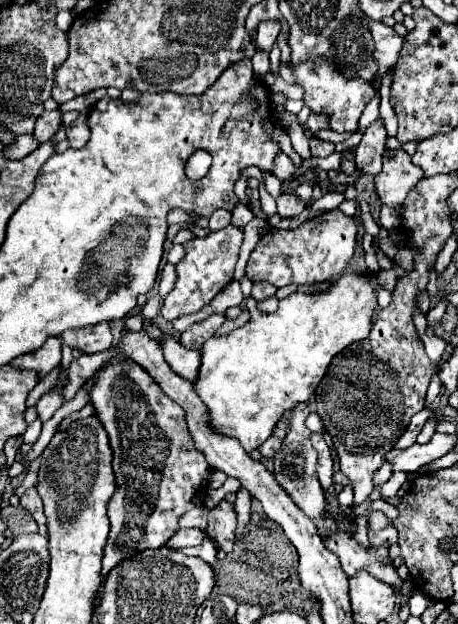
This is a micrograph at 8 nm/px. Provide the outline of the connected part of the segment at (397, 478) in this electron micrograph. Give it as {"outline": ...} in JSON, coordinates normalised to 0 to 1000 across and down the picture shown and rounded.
{"outline":[[[858,756],[858,763],[841,776],[828,779],[828,785],[832,785],[836,795],[862,795],[867,785],[876,782],[876,776],[889,772],[889,769],[893,769],[893,760],[889,756]]]}

